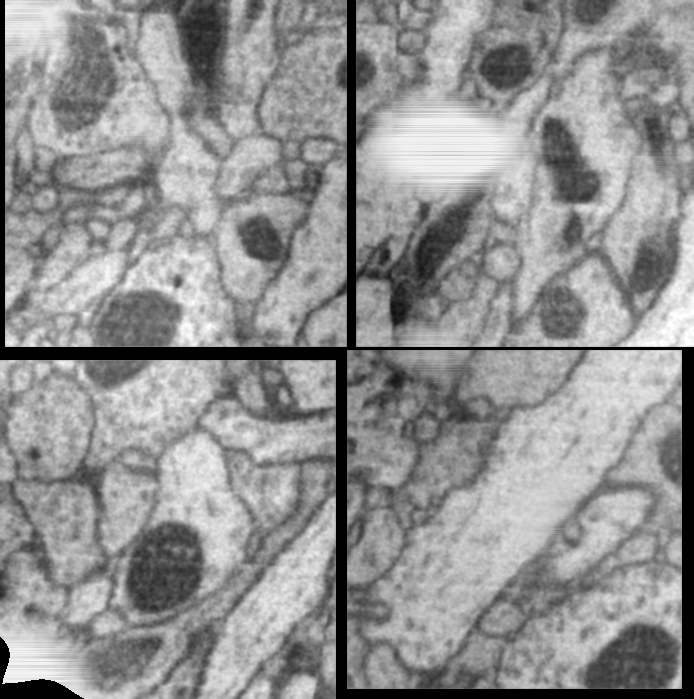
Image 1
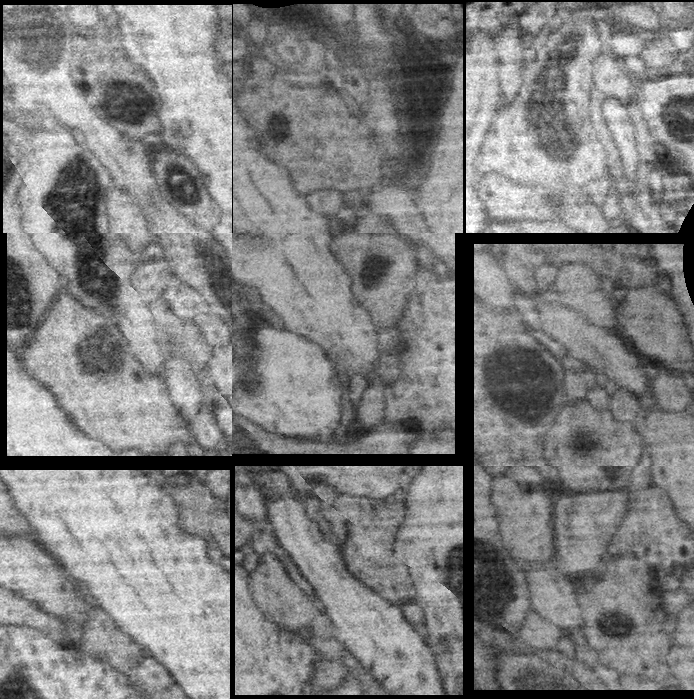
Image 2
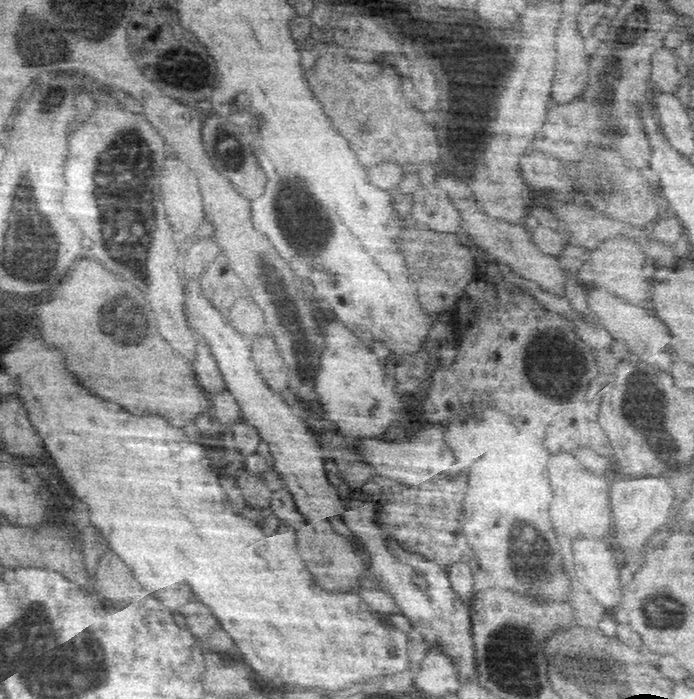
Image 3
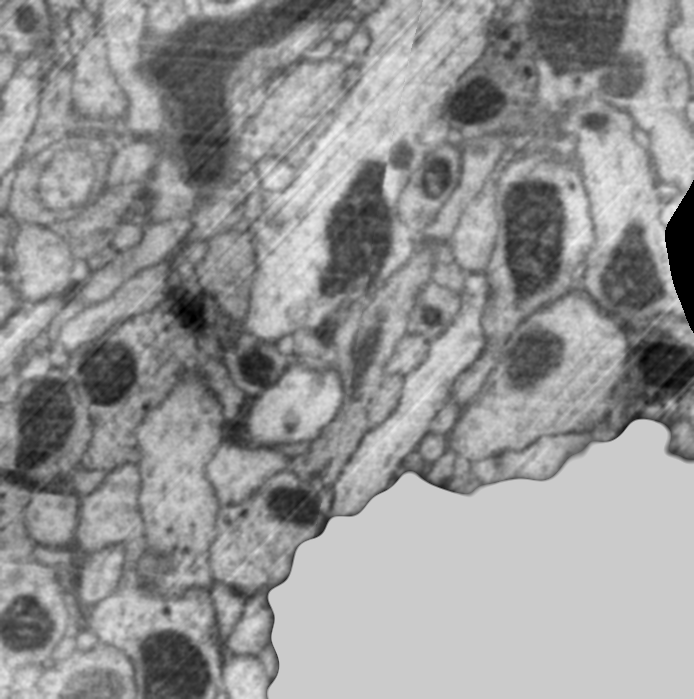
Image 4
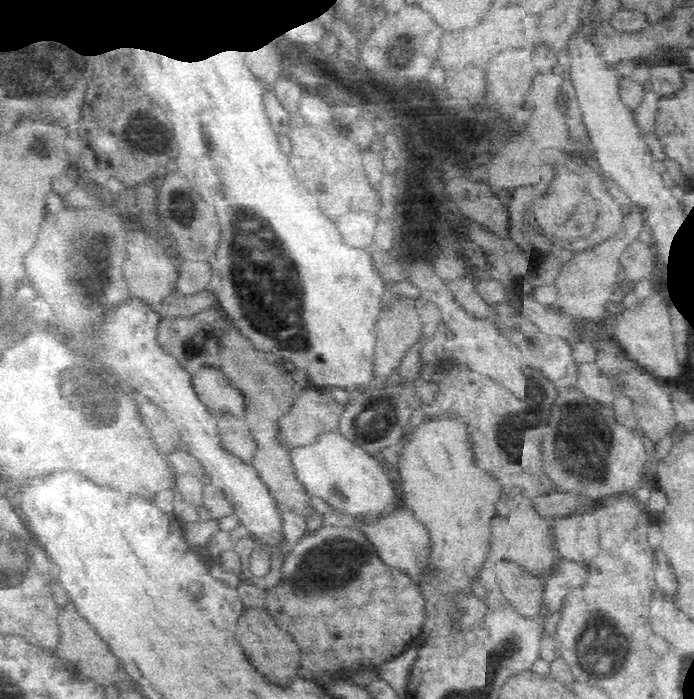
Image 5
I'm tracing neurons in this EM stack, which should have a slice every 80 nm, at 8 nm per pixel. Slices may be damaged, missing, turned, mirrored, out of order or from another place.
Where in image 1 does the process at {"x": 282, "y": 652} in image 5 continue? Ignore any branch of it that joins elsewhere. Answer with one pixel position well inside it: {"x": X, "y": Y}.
{"x": 381, "y": 538}

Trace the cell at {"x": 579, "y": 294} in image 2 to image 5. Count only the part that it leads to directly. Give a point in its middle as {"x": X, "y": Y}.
{"x": 587, "y": 282}

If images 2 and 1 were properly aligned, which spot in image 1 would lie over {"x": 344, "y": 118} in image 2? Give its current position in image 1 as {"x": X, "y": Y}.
{"x": 286, "y": 69}

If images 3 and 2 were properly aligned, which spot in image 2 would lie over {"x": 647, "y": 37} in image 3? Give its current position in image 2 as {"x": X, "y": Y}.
{"x": 590, "y": 46}

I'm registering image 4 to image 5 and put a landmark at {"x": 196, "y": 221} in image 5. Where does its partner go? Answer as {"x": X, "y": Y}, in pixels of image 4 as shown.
{"x": 424, "y": 190}

